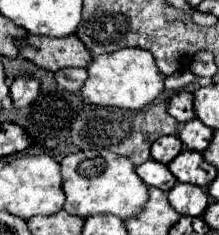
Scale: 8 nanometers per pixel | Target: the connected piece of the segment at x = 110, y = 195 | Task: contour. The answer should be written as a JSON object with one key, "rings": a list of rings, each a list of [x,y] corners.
{"rings":[[[91,149],[67,155],[61,161],[61,175],[63,191],[67,195],[63,209],[71,215],[89,217],[111,213],[121,219],[129,219],[131,215],[139,215],[139,211],[143,211],[143,205],[147,203],[147,185],[139,179],[139,175],[135,175],[135,165],[131,163],[131,159],[115,155],[107,149]]]}

